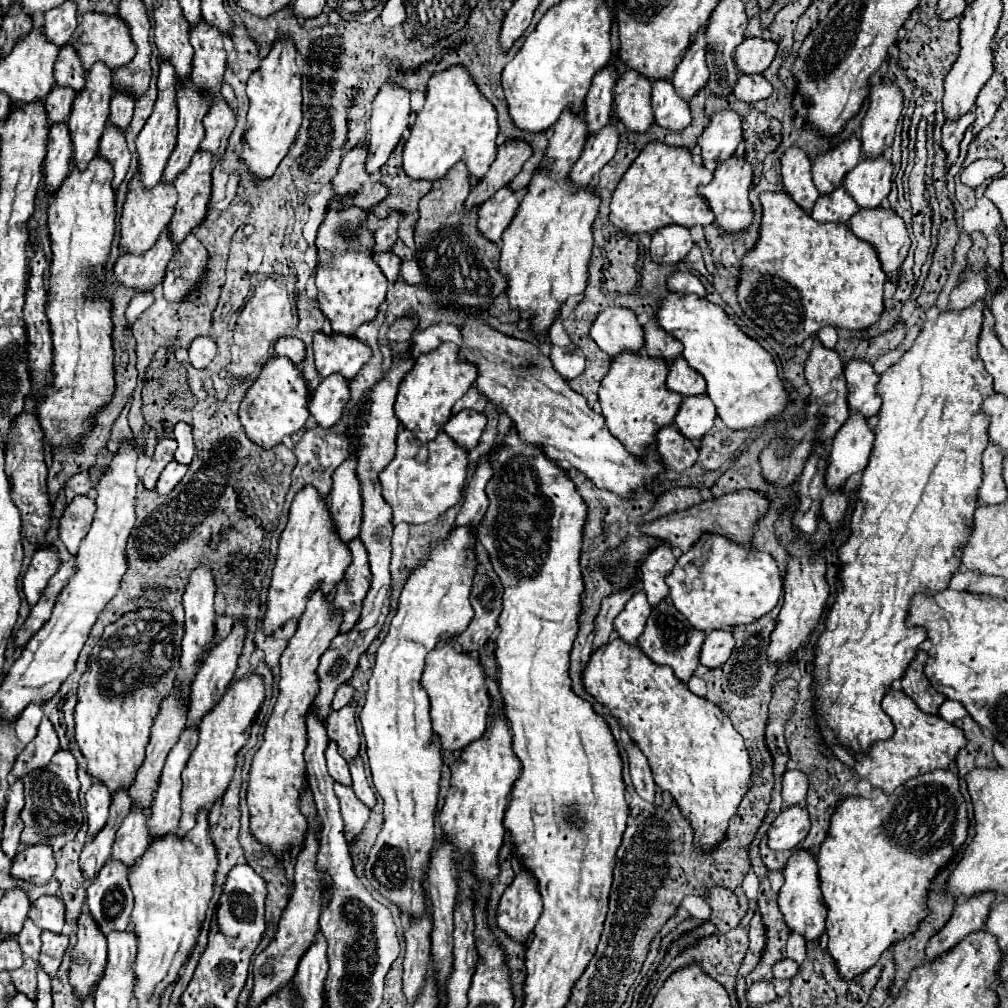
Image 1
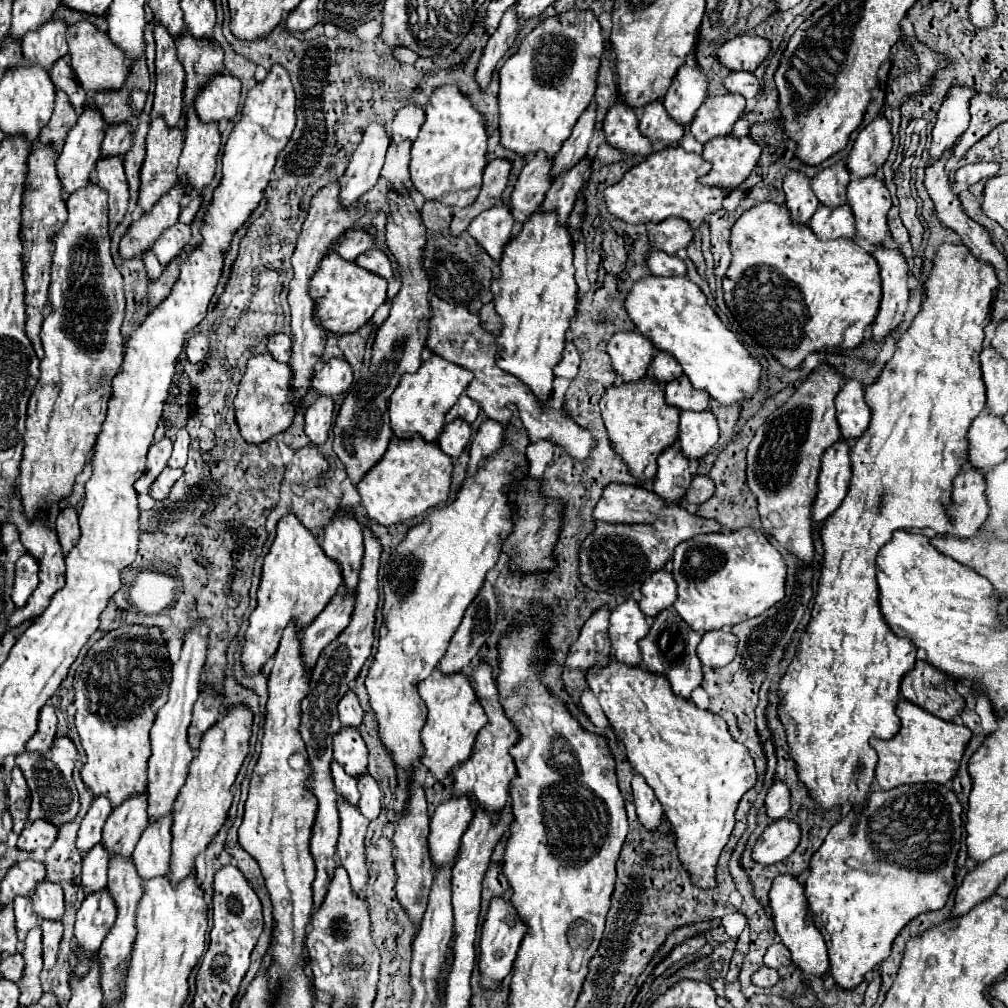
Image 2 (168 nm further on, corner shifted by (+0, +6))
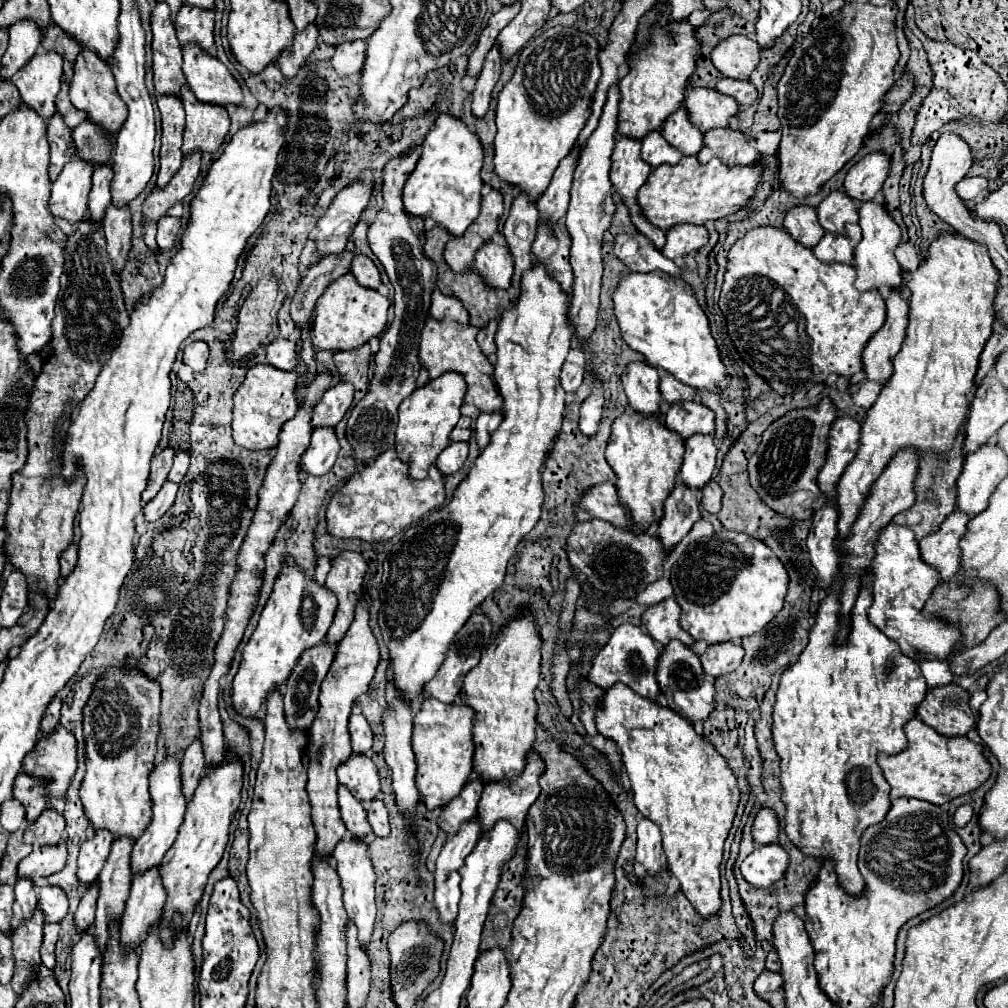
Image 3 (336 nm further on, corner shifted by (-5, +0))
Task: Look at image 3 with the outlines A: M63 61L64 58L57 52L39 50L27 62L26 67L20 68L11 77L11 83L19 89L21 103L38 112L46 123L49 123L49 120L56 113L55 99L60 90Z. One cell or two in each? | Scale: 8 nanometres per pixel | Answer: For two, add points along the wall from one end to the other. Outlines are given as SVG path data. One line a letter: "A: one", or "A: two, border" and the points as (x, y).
A: one

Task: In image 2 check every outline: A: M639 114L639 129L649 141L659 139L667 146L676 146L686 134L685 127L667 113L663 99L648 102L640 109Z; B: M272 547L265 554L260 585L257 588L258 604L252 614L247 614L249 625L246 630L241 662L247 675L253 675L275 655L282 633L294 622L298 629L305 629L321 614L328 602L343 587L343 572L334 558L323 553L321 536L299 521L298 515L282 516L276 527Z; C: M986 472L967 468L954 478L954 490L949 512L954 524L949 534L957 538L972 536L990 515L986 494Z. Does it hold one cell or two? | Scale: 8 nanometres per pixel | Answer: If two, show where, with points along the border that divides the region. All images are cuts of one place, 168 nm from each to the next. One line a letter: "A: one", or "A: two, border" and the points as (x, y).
A: one
B: one
C: one

